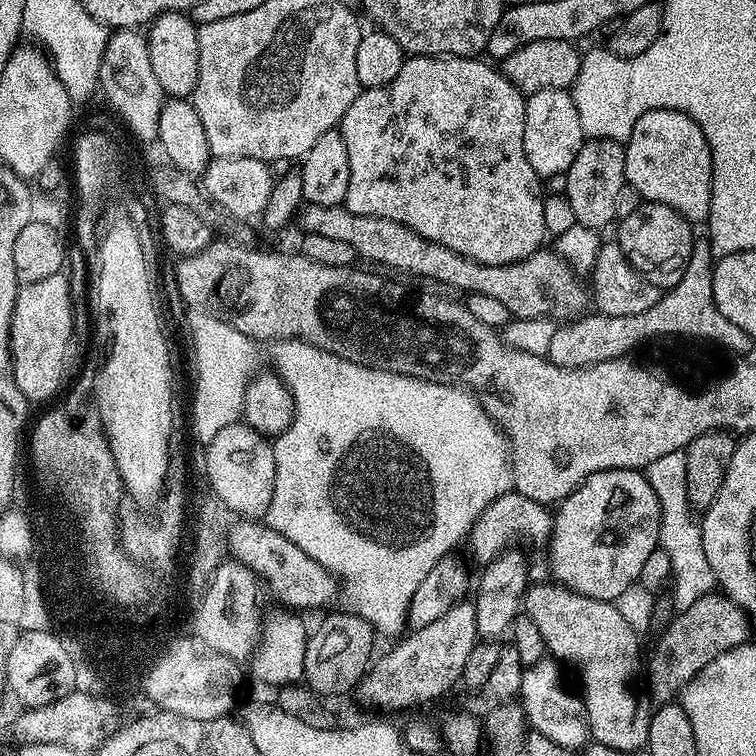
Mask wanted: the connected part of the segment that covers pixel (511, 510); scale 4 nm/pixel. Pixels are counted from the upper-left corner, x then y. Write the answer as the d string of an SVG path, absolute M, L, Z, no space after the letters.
M509 490L504 492L476 519L476 524L466 537L466 545L472 551L472 556L480 566L485 566L495 560L504 551L513 546L525 546L543 549L552 539L552 522L554 516L545 505L526 498L521 492Z

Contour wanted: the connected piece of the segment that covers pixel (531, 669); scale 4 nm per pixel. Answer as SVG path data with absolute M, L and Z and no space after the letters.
M545 658L525 667L521 675L518 703L524 707L524 719L531 730L541 732L558 746L580 750L589 739L588 720L584 717L584 702L579 695L571 696L570 693L564 692L559 667L561 668L561 665L552 658Z

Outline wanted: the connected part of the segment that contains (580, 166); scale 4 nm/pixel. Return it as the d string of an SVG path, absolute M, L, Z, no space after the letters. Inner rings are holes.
M585 139L584 145L578 150L578 158L570 162L566 178L567 196L574 218L578 224L587 228L604 230L611 221L617 219L614 202L617 192L626 183L625 145L618 140Z

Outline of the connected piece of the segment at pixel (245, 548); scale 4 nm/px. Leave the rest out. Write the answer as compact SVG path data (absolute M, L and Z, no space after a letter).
M240 518L235 521L237 524L233 528L229 527L226 532L227 551L231 559L237 560L239 564L244 564L251 572L260 577L265 585L272 587L273 592L280 600L279 603L289 610L304 610L300 608L320 608L323 604L328 604L332 599L338 596L338 580L332 575L326 566L314 562L306 550L294 546L290 538L278 534L278 530L269 528L267 523L261 522L256 518Z

